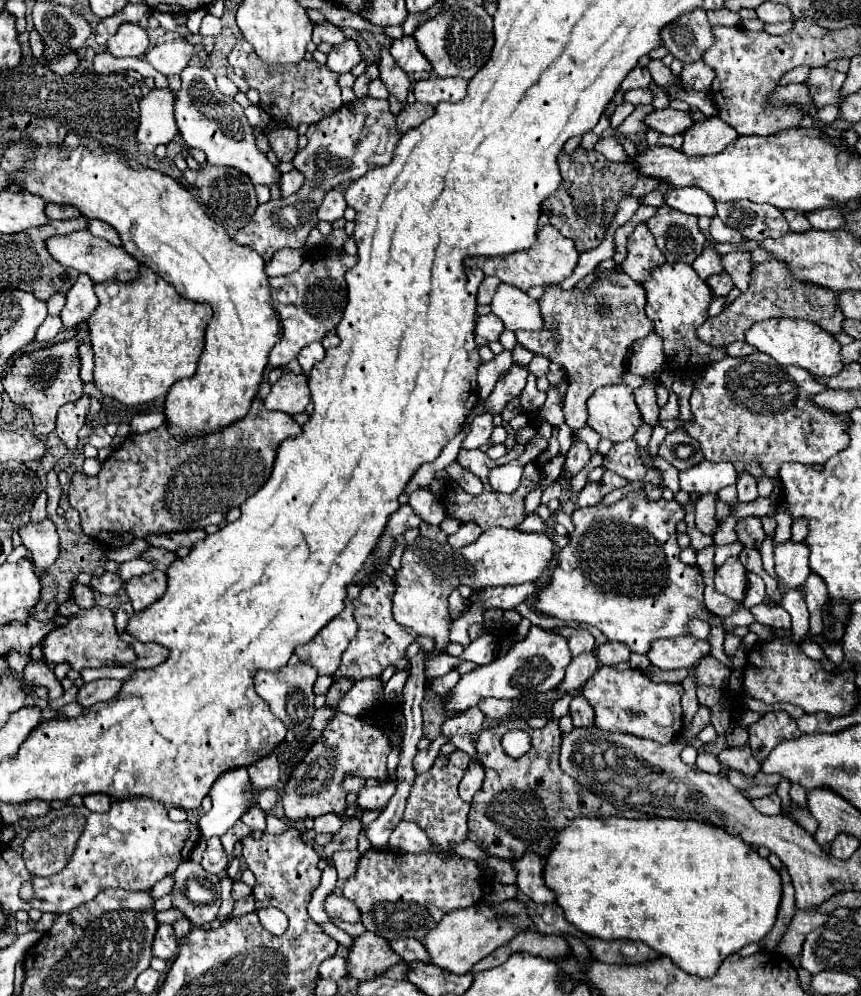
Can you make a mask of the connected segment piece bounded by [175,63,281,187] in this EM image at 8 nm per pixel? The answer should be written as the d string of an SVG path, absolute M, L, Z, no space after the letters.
M193 63L185 67L185 73L181 73L181 81L183 83L177 91L175 101L175 121L183 141L193 149L201 149L207 155L207 163L211 165L235 167L249 175L253 185L279 187L281 169L271 165L269 159L257 149L253 129L249 127L243 109L235 103L233 97L217 91L213 73Z

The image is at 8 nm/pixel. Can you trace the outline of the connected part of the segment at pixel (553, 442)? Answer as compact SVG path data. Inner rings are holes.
M553 427L551 439L549 439L548 441L547 450L537 458L537 461L540 461L537 462L539 466L543 467L547 463L545 462L546 460L553 459L553 457L555 457L555 455L557 455L557 453L559 452L560 447L557 437L558 437L558 428Z

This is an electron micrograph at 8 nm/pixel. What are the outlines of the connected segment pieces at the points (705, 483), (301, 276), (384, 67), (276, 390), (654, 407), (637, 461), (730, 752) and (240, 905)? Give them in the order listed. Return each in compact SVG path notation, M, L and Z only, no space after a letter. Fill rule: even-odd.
M703 461L703 463L679 473L679 479L681 479L683 491L687 491L687 493L697 491L699 495L703 495L703 493L717 493L727 485L735 485L737 471L735 471L733 463Z
M319 247L309 251L305 263L291 275L269 277L271 301L283 327L283 335L279 343L269 353L269 365L273 369L283 369L291 359L299 355L303 347L307 347L313 341L321 341L327 331L339 325L345 303L347 303L345 273L355 263L357 263L357 257L347 255L343 249Z
M387 49L381 51L379 77L383 79L385 87L389 89L389 95L393 95L397 101L401 101L403 105L407 105L407 93L409 93L411 81L407 77L407 73L401 71L401 67L397 67L395 59L391 59L391 55L389 55Z
M285 371L279 381L271 385L271 393L263 399L263 403L273 411L285 411L289 415L303 413L311 403L307 377L303 373L295 375Z
M647 375L649 383L643 385L641 389L635 389L635 401L637 407L641 411L641 417L645 423L649 423L651 427L655 427L659 423L659 405L655 399L655 389L653 389L653 381L659 379L659 375Z
M631 439L623 441L623 443L615 443L611 447L611 451L605 455L603 465L629 481L639 481L647 473L645 465L641 463L641 457L637 453L637 445Z
M748 744L741 747L725 747L719 755L717 755L719 763L723 767L735 767L739 771L743 771L746 778L753 779L760 764L755 760Z
M247 897L247 899L239 899L239 901L235 901L235 907L233 907L233 911L231 911L229 919L231 919L231 917L239 917L239 915L245 915L245 913L249 913L249 911L253 911L253 909L255 909L255 901L253 901L253 897Z

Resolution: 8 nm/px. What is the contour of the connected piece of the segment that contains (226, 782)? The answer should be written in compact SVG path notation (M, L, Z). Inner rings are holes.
M239 767L223 773L211 787L209 795L213 799L213 807L197 821L201 839L211 839L215 835L221 837L249 809L253 791L247 769Z

